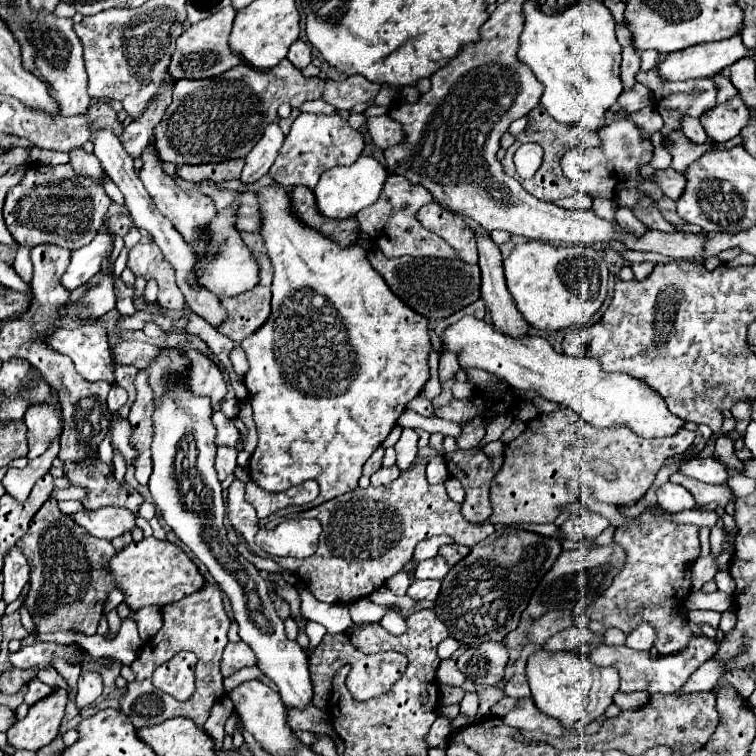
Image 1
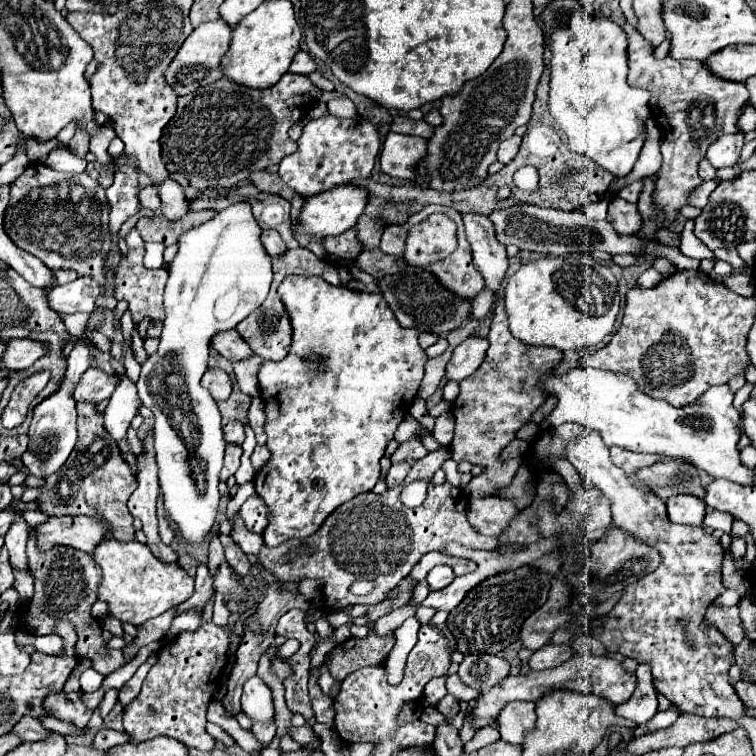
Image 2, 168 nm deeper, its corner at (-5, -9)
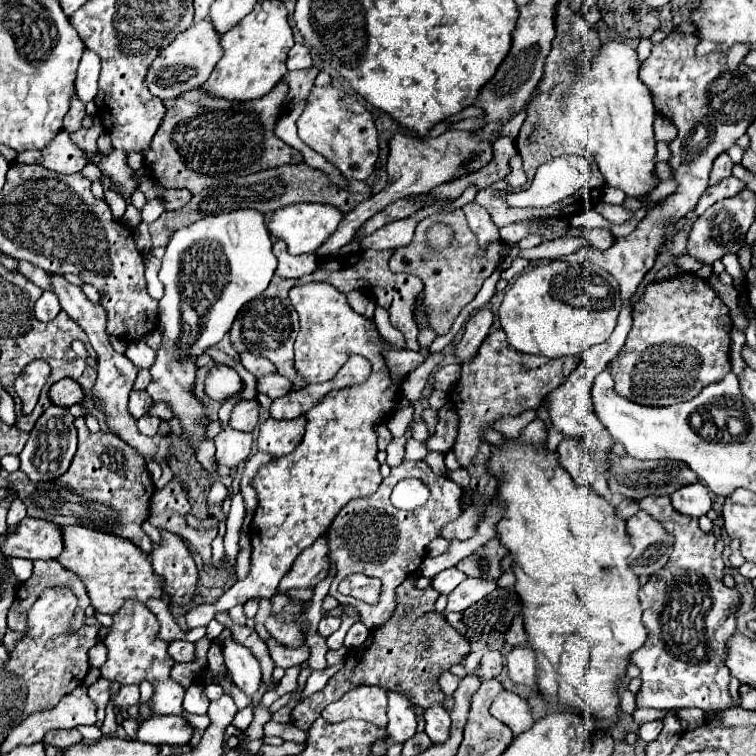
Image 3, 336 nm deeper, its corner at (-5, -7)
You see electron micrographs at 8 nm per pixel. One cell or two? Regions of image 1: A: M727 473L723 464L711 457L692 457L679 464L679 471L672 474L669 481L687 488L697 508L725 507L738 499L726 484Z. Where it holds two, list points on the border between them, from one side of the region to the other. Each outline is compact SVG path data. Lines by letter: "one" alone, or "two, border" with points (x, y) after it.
A: two, border (678, 472), (707, 483), (725, 483)

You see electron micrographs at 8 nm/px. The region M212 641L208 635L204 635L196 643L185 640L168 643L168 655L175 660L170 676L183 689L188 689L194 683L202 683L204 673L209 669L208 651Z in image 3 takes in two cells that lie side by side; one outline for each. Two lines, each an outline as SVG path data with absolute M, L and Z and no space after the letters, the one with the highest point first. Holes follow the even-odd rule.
M204 635L194 643L196 645L194 661L174 663L170 673L171 679L175 683L179 683L183 689L188 689L194 683L202 683L204 673L206 669L209 669L208 651L212 641L208 635Z
M174 640L170 641L168 645L168 655L170 655L175 662L187 663L188 661L194 661L194 657L196 657L196 645L194 645L194 643L185 640Z

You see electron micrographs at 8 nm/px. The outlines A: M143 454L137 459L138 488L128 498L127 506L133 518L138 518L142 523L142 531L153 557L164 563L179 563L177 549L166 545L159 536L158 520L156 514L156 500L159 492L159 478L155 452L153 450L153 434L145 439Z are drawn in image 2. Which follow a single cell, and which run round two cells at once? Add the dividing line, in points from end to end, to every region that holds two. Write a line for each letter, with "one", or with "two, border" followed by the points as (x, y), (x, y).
A: one

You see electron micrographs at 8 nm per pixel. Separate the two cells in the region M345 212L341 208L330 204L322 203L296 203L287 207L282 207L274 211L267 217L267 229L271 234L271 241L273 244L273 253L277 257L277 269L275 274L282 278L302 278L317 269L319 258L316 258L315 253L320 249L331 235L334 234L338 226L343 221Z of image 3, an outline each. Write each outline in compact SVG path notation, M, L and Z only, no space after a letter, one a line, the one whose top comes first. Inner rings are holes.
M296 203L282 207L267 217L269 234L274 234L287 245L291 255L315 254L343 221L345 212L341 208L322 203Z
M271 234L273 253L277 257L275 274L282 278L302 278L317 269L319 258L315 254L291 255L282 239Z

